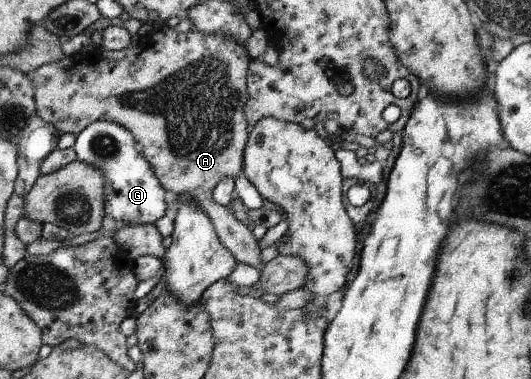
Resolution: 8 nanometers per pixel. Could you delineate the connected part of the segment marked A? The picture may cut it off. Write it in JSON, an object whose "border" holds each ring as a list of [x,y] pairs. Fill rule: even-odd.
{"border":[[[161,24],[159,28],[155,29],[152,36],[145,36],[144,40],[137,46],[130,45],[121,50],[107,50],[101,44],[93,51],[72,54],[70,56],[65,56],[64,59],[60,59],[60,61],[41,65],[29,76],[35,91],[37,114],[44,119],[46,123],[54,126],[59,132],[59,135],[65,133],[78,134],[85,127],[88,127],[88,124],[94,123],[94,121],[112,121],[128,129],[137,141],[141,154],[148,160],[148,163],[152,165],[152,169],[156,172],[156,177],[158,177],[160,185],[162,185],[166,191],[172,191],[176,194],[192,195],[194,200],[199,203],[201,208],[212,220],[216,235],[218,235],[224,247],[228,248],[228,251],[230,251],[238,262],[252,265],[252,267],[256,267],[256,269],[260,270],[263,267],[263,263],[260,261],[262,246],[258,243],[258,240],[254,238],[252,231],[244,225],[244,223],[239,222],[234,216],[233,210],[230,210],[227,205],[222,205],[221,201],[217,200],[213,195],[214,187],[216,187],[216,184],[222,181],[224,177],[236,179],[236,177],[242,173],[243,153],[249,138],[250,130],[248,123],[246,123],[246,119],[244,119],[244,105],[246,105],[246,101],[248,101],[246,75],[248,75],[248,66],[251,62],[246,48],[242,47],[240,43],[236,43],[234,39],[226,39],[222,33],[210,33],[210,35],[208,35],[208,33],[202,33],[202,31],[183,33],[176,31],[176,29],[166,24]]]}

